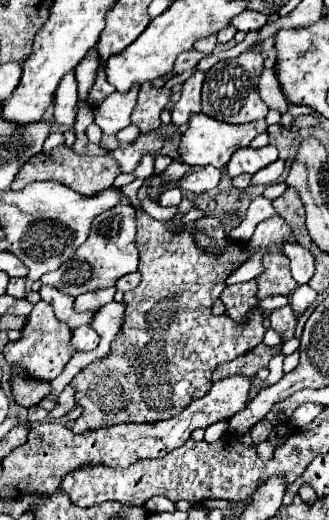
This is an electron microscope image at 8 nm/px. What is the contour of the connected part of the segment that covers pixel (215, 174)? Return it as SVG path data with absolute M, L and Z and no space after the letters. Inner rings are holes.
M201 167L201 169L193 169L187 177L183 177L181 181L169 185L169 187L183 187L191 193L205 193L217 187L221 179L221 169L213 169L213 167Z

